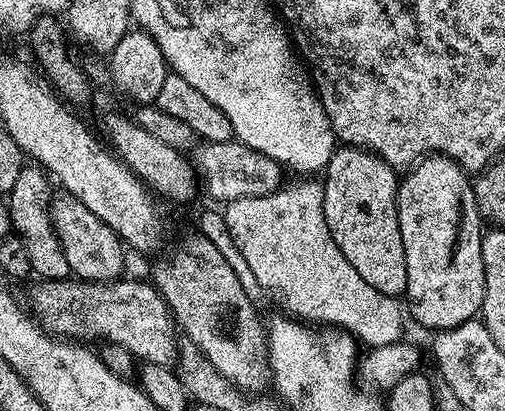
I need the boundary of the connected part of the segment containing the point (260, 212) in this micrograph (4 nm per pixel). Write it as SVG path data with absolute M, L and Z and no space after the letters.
M314 178L298 179L302 180L295 184L287 183L270 195L229 201L223 209L225 224L232 234L232 240L239 247L240 254L247 259L248 266L252 269L253 281L274 294L286 307L291 308L288 310L295 317L303 321L317 322L322 326L337 326L370 348L401 341L407 320L403 305L401 308L395 297L380 294L380 290L372 290L372 286L368 286L368 282L364 282L364 278L356 274L352 262L348 262L348 258L340 254L340 246L336 246L328 230L328 222L324 218L321 183Z

